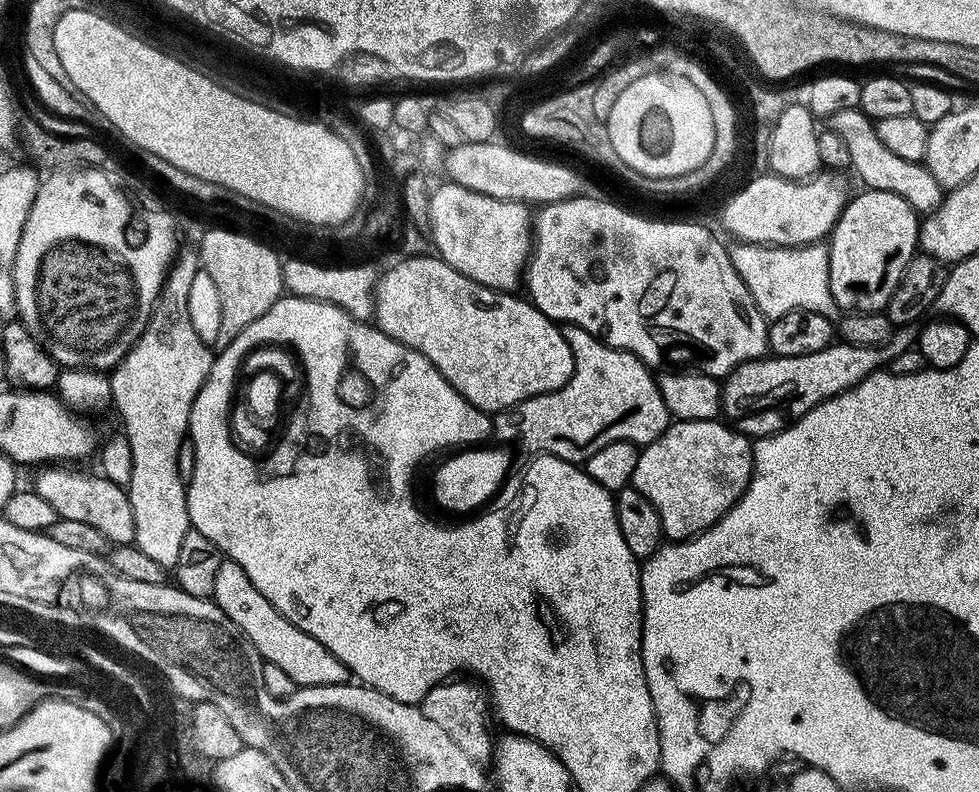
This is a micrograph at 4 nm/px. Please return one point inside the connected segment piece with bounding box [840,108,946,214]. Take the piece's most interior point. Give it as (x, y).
(879, 168)

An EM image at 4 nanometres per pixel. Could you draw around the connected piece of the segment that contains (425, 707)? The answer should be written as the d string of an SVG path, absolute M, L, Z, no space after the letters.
M452 678L432 687L418 707L430 722L435 722L475 764L484 766L491 761L494 752L494 738L490 736L488 712L490 716L490 698L487 689L468 678Z

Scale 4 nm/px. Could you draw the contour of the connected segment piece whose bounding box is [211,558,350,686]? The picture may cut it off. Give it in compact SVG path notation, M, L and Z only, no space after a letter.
M224 558L218 566L218 575L214 578L214 590L211 599L228 615L230 622L238 626L238 630L248 637L249 644L260 655L261 661L274 663L279 669L293 679L296 686L311 686L314 684L346 684L350 673L345 664L318 638L310 638L306 630L298 630L277 608L274 607L261 592L250 582L250 578L238 566L238 562Z

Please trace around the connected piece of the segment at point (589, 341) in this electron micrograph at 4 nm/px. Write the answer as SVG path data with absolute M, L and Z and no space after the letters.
M573 324L563 325L562 331L574 354L574 374L557 392L532 396L511 410L495 413L492 416L492 436L500 440L521 440L529 448L529 453L557 456L573 462L589 460L595 452L602 450L602 446L610 446L610 442L615 440L628 440L637 446L656 441L668 429L670 415L659 392L657 377L648 373L651 372L649 365L633 352L612 348Z

